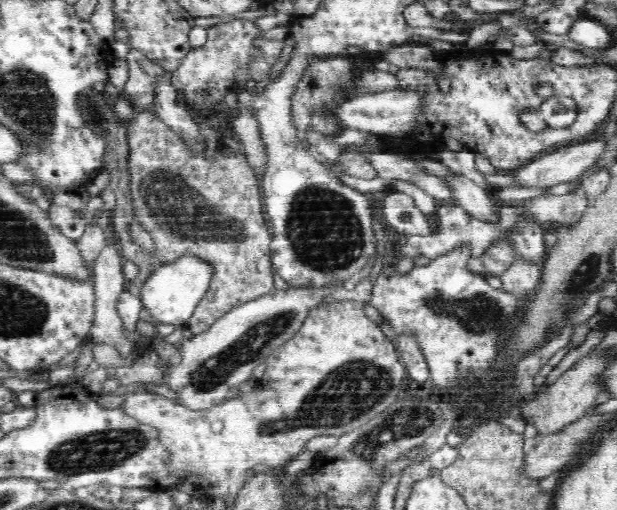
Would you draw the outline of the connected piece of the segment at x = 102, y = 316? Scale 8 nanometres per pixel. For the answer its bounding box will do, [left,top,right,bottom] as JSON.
[89,245,138,362]

